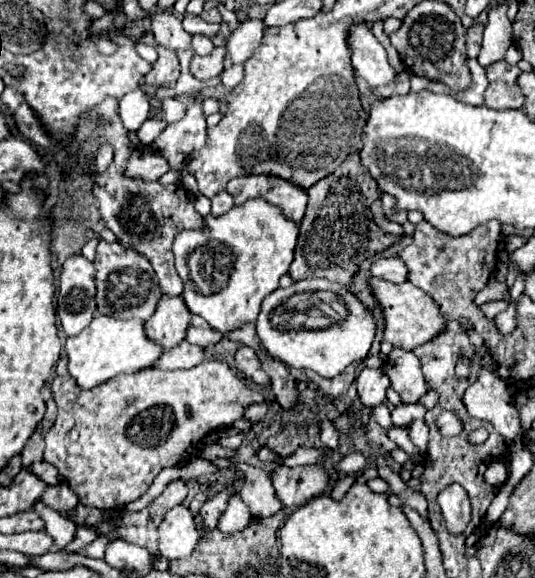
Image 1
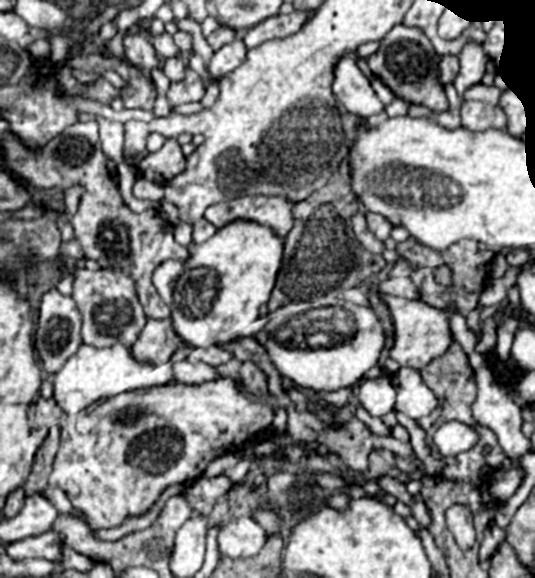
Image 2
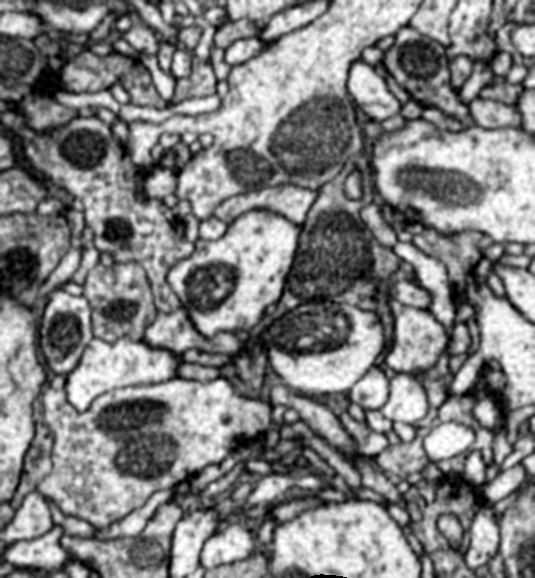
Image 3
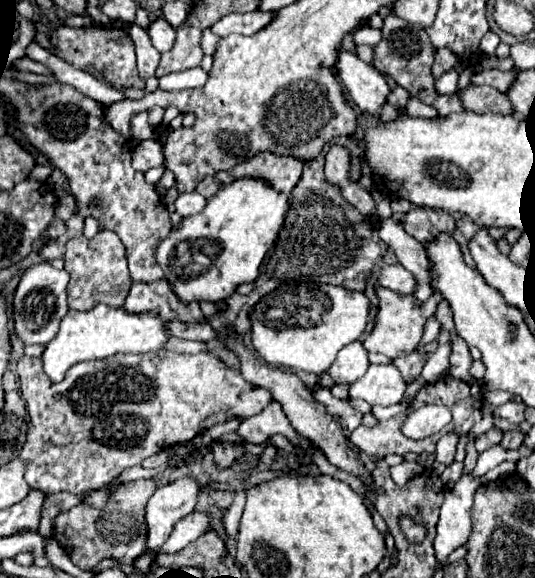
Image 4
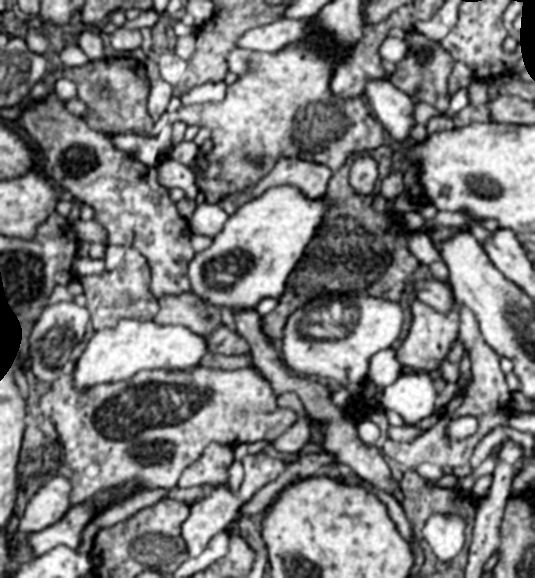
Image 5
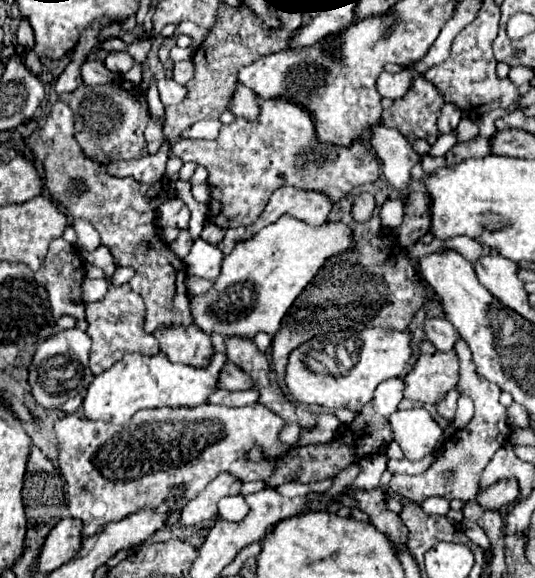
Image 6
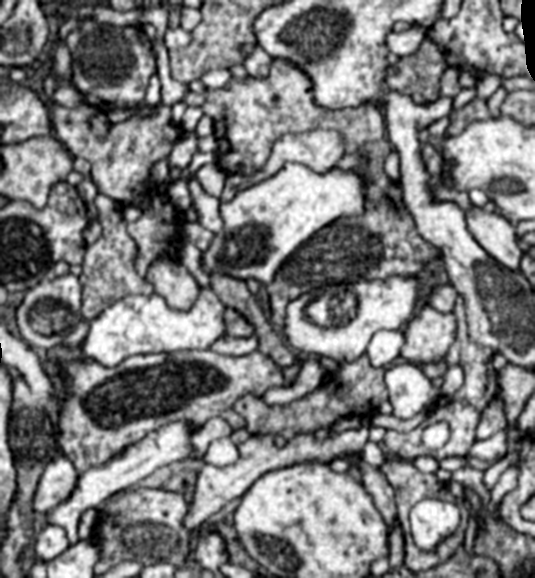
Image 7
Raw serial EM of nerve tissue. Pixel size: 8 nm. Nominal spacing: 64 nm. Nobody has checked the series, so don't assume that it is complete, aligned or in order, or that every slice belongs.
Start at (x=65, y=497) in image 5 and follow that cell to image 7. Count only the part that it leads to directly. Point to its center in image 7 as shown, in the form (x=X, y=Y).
(x=57, y=484)

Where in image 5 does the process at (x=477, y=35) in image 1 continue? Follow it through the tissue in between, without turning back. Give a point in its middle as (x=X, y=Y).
(x=460, y=78)

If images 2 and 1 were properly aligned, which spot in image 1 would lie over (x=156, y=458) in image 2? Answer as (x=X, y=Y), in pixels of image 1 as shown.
(x=152, y=436)

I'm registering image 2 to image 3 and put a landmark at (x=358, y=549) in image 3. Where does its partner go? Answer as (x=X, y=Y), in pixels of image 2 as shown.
(x=367, y=546)

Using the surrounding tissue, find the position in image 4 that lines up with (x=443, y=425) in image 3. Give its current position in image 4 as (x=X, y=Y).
(x=417, y=407)

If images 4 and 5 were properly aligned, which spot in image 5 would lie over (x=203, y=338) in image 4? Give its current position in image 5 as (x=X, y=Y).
(x=230, y=354)

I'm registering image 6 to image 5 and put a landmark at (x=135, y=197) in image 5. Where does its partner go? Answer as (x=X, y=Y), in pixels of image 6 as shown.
(x=136, y=221)

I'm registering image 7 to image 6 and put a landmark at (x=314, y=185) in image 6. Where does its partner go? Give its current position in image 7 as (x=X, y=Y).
(x=315, y=137)

